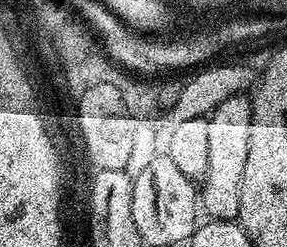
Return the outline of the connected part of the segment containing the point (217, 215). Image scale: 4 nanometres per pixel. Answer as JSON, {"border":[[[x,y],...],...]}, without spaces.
{"border":[[[246,94],[234,95],[211,114],[206,116],[209,125],[209,169],[201,180],[201,207],[211,219],[238,220],[241,205],[241,176],[245,173],[245,156],[249,153],[249,125],[251,124],[251,100]]]}

